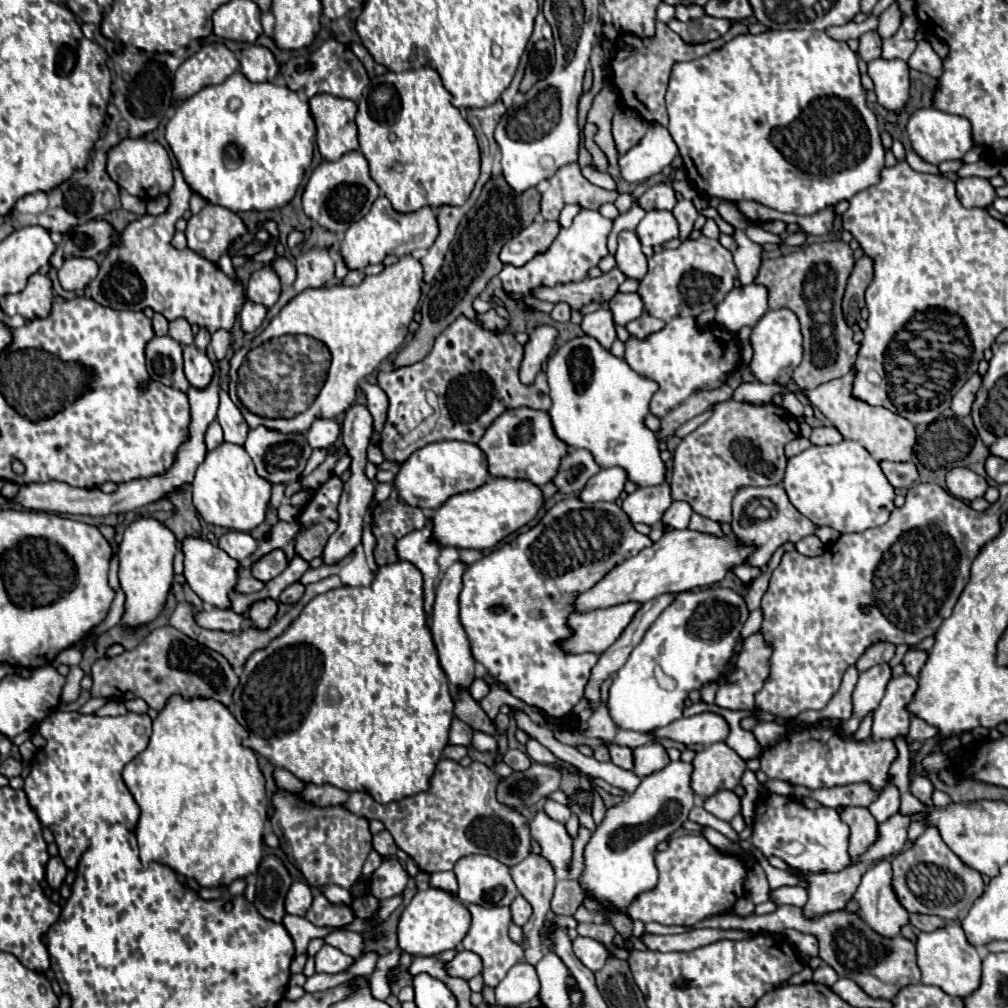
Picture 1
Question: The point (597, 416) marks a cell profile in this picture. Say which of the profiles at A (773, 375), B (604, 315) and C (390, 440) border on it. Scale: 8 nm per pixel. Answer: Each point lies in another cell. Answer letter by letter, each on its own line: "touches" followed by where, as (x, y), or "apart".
A: apart
B: touches (597, 341)
C: touches (548, 392)

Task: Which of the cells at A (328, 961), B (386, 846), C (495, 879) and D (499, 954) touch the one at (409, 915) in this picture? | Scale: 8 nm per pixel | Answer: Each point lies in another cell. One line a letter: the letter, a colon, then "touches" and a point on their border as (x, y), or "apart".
A: apart
B: apart
C: touches (460, 899)
D: touches (469, 924)

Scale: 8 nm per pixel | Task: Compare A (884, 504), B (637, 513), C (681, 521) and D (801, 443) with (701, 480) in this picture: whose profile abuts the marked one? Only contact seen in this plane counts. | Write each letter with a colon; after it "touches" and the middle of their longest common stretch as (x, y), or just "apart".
A: touches (784, 471)
B: touches (670, 491)
C: touches (686, 502)
D: touches (787, 443)

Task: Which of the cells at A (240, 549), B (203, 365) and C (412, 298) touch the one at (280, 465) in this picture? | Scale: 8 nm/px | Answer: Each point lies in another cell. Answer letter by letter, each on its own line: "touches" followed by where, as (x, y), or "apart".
A: apart
B: apart
C: touches (276, 430)

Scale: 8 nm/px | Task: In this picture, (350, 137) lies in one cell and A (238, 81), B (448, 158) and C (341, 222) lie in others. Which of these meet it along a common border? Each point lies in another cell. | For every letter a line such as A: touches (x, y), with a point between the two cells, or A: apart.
A: touches (312, 118)
B: touches (356, 126)
C: touches (341, 156)

